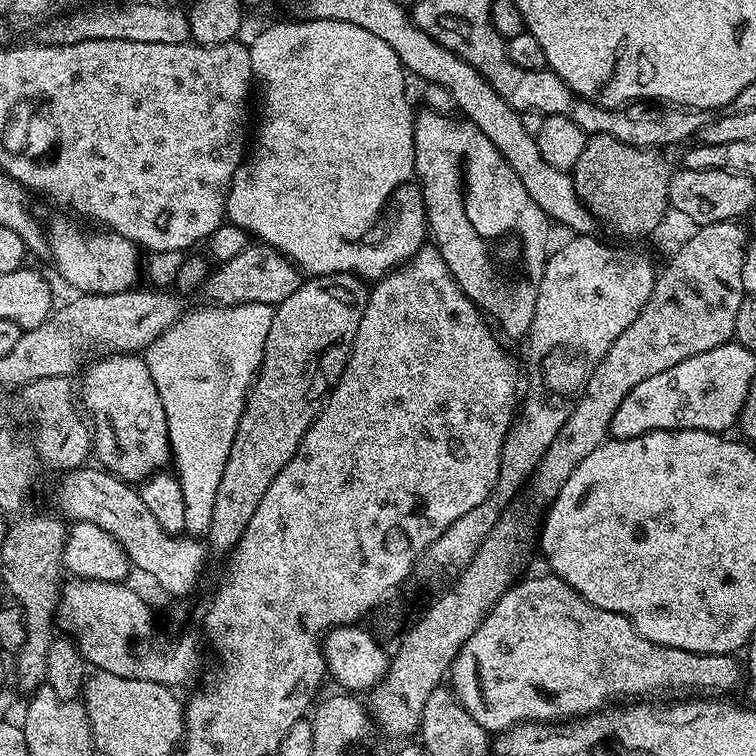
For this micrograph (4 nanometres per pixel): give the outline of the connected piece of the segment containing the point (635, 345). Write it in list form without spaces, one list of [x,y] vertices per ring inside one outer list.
[[[735,220],[699,225],[695,229],[696,233],[669,258],[668,265],[657,271],[654,290],[650,290],[646,306],[642,306],[638,318],[634,318],[634,322],[630,322],[630,326],[626,326],[626,330],[622,330],[622,334],[614,338],[610,350],[606,350],[602,362],[598,362],[594,374],[590,374],[570,418],[566,418],[562,430],[558,430],[558,438],[554,438],[546,454],[542,454],[542,462],[530,479],[534,507],[543,509],[551,505],[562,486],[566,486],[566,478],[570,478],[570,474],[574,474],[574,470],[582,466],[582,461],[609,439],[615,411],[622,404],[622,398],[626,398],[626,394],[630,394],[630,390],[634,390],[638,382],[646,382],[646,378],[654,378],[654,374],[662,374],[662,370],[670,370],[670,366],[678,366],[678,362],[694,358],[694,354],[706,354],[706,350],[714,350],[714,346],[722,346],[735,337],[734,322],[738,318],[738,306],[746,297],[742,266],[744,249],[750,239],[749,233],[744,233],[742,225],[743,223]]]

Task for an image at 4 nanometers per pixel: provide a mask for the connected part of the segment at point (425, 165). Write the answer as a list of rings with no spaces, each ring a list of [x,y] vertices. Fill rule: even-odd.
[[[431,110],[417,111],[415,117],[414,166],[424,199],[424,212],[428,216],[431,243],[442,254],[450,274],[465,296],[474,301],[501,333],[504,331],[510,339],[523,341],[532,325],[538,286],[550,255],[549,218],[538,202],[526,194],[526,186],[518,182],[518,174],[510,170],[506,158],[494,150],[494,142],[490,142],[490,138],[486,138],[478,126],[455,115]]]

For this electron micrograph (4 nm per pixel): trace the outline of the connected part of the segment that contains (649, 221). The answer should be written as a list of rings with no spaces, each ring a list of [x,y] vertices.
[[[589,136],[586,150],[582,150],[582,154],[578,157],[578,162],[570,170],[572,181],[576,184],[576,193],[578,194],[578,198],[590,210],[590,214],[593,218],[599,221],[599,223],[601,220],[601,222],[604,223],[606,227],[613,228],[613,230],[616,231],[618,235],[650,235],[651,232],[654,231],[655,228],[663,222],[664,215],[669,215],[670,212],[670,205],[668,203],[668,191],[670,190],[670,178],[672,177],[673,169],[671,167],[668,168],[667,162],[664,161],[663,158],[660,156],[663,155],[661,155],[661,153],[655,148],[635,148],[634,146],[630,146],[626,142],[618,142],[618,138],[614,138],[613,136]]]

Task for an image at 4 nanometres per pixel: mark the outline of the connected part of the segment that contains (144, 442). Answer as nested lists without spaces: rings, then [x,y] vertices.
[[[108,354],[97,360],[100,360],[97,364],[89,363],[83,369],[79,377],[80,384],[78,380],[78,400],[90,421],[95,459],[100,459],[97,460],[99,467],[114,473],[121,480],[143,482],[156,472],[167,469],[172,460],[172,447],[168,444],[166,410],[162,410],[162,398],[158,398],[154,378],[150,378],[150,370],[139,355]]]

